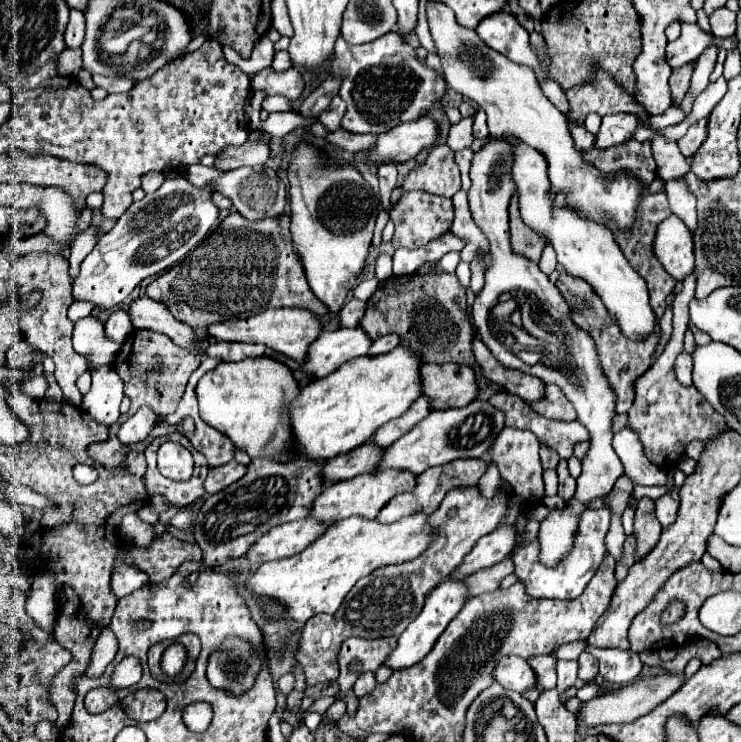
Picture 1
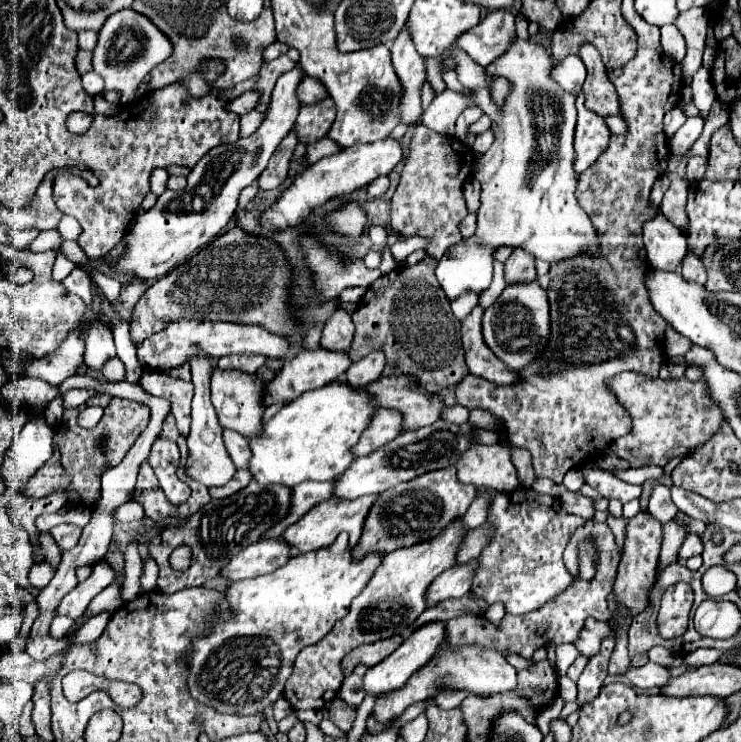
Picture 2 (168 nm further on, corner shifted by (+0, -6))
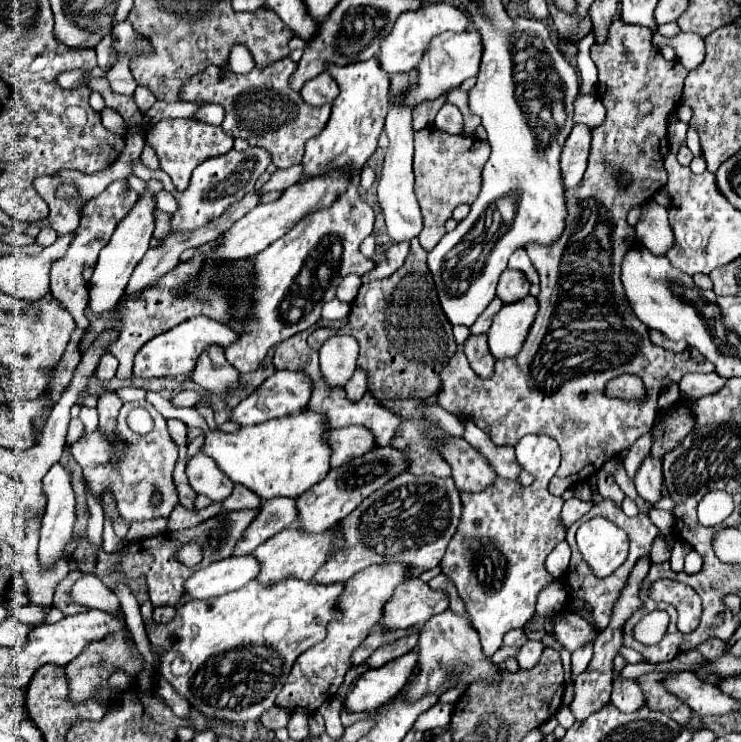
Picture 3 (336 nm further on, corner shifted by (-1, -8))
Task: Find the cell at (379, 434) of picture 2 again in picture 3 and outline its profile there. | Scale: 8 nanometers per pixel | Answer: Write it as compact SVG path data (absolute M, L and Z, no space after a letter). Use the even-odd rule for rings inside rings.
M343 427L329 431L325 441L331 447L331 467L341 467L355 457L365 455L375 445L371 431L365 431L365 427Z

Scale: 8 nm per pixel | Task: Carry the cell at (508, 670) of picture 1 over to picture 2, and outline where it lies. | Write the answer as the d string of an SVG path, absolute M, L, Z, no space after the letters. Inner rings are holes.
M446 643L440 645L438 653L432 657L428 665L424 665L418 673L410 677L410 681L400 689L390 693L386 699L378 697L374 715L378 721L390 721L394 717L400 717L406 707L428 699L434 695L440 687L454 687L454 689L464 689L472 693L504 693L512 691L518 685L518 671L504 659L502 653L496 651L486 651L480 647L460 647L456 651L448 651Z

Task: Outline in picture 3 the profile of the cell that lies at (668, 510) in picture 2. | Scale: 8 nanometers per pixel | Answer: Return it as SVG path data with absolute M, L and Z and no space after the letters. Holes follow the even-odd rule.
M647 455L635 477L633 477L633 483L637 487L637 493L639 497L643 497L645 501L649 503L657 503L661 499L661 483L663 483L663 475L661 475L661 459L657 459L655 455Z

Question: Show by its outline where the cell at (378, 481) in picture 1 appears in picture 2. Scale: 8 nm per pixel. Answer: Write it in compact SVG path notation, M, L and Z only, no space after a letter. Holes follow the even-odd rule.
M376 495L358 497L358 499L352 499L352 501L350 499L340 499L340 497L330 497L328 501L312 507L304 517L300 517L294 525L290 525L282 535L300 553L308 553L308 551L316 551L320 547L332 545L342 531L346 531L350 535L350 543L356 547L358 545L358 539L362 535L362 527L364 527L366 515L370 513L370 509L376 503L376 499L378 499Z

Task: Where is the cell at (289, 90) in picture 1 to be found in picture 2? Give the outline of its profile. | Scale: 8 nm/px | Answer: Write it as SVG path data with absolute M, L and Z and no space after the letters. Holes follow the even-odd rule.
M308 75L298 83L296 93L298 93L298 99L300 99L302 105L318 103L318 101L322 101L328 95L324 85L320 85L320 81L316 81L316 79L310 79Z

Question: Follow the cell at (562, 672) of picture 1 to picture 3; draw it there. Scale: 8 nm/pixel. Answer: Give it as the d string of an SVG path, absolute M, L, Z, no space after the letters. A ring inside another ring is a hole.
M587 643L585 647L579 647L577 651L573 651L571 655L571 665L573 665L573 675L577 677L581 671L585 671L585 667L589 665L593 657L593 643Z

